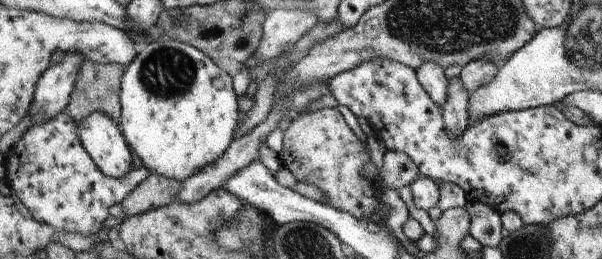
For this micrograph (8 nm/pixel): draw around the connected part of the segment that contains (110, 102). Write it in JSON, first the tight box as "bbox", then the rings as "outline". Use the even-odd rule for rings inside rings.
{"bbox":[66,60,125,125],"outline":[[[86,60],[79,65],[74,89],[66,109],[74,121],[81,120],[92,112],[106,112],[119,125],[121,115],[121,103],[119,93],[121,79],[125,72],[125,66],[121,63],[100,63]]]}

